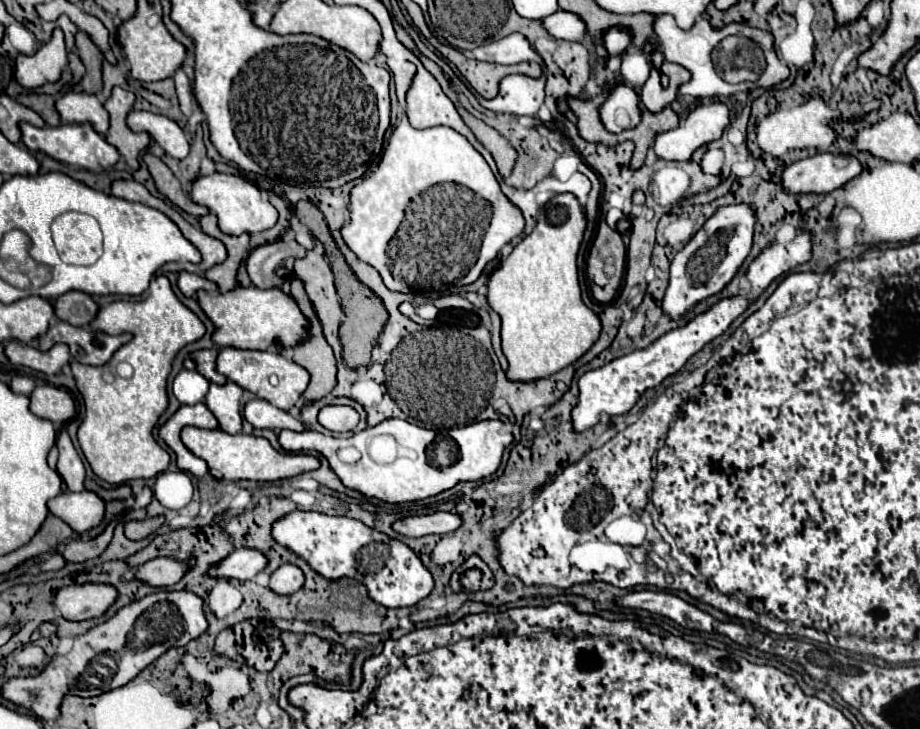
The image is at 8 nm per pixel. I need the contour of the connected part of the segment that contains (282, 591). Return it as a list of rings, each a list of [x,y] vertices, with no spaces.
[[[284,564],[270,576],[268,588],[272,592],[276,592],[278,596],[288,596],[288,594],[294,594],[302,586],[302,580],[304,580],[304,576],[302,576],[300,568],[292,566],[292,564]]]

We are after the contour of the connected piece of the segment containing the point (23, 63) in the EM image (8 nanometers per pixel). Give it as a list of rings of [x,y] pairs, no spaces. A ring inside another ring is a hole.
[[[56,28],[52,38],[40,46],[40,50],[32,56],[20,54],[16,58],[16,80],[20,86],[34,90],[46,82],[58,82],[62,68],[66,66],[66,48],[62,30]]]

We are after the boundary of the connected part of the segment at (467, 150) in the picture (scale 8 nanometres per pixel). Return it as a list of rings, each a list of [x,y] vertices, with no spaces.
[[[410,124],[394,126],[392,136],[388,138],[388,146],[378,164],[378,170],[374,170],[370,176],[366,176],[360,184],[356,184],[350,190],[348,210],[350,210],[350,220],[340,230],[344,242],[362,262],[378,270],[388,290],[404,292],[404,294],[444,294],[448,288],[472,284],[474,280],[478,280],[486,262],[494,258],[494,256],[478,256],[488,226],[492,222],[500,226],[506,224],[504,244],[508,244],[514,236],[518,236],[524,230],[522,214],[506,200],[506,196],[502,196],[500,184],[496,182],[486,160],[474,150],[474,146],[462,134],[458,134],[448,126],[434,126],[426,130],[416,130]]]

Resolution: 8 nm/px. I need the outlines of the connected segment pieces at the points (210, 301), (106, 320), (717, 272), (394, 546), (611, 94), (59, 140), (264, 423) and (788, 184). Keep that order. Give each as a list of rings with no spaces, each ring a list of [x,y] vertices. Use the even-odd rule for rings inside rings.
[[[238,286],[224,294],[208,294],[206,290],[198,290],[196,298],[204,314],[214,324],[212,342],[222,348],[232,346],[240,350],[268,350],[280,344],[284,350],[290,350],[302,344],[302,340],[310,334],[308,318],[302,314],[296,300],[280,288],[260,290],[254,286]]]
[[[158,276],[152,280],[150,284],[150,294],[144,300],[138,302],[112,302],[104,308],[98,310],[96,318],[90,322],[90,328],[106,332],[106,334],[122,334],[122,332],[130,332],[132,340],[124,346],[120,346],[114,356],[110,358],[110,362],[106,366],[86,366],[80,362],[72,362],[72,374],[76,378],[78,384],[78,392],[84,398],[86,404],[86,416],[78,428],[78,442],[80,448],[92,468],[92,472],[106,480],[108,484],[124,484],[128,480],[134,478],[154,478],[162,472],[166,472],[170,456],[168,452],[152,438],[152,428],[158,422],[160,414],[166,410],[168,406],[168,394],[166,394],[166,378],[172,370],[172,360],[176,356],[176,352],[190,344],[196,342],[198,338],[204,336],[206,328],[204,324],[198,320],[198,316],[188,310],[172,292],[170,282],[166,276]],[[110,372],[114,375],[112,382],[104,380],[104,374]]]
[[[746,204],[722,206],[712,218],[694,234],[694,238],[674,256],[670,266],[670,282],[664,294],[662,312],[670,320],[680,320],[698,302],[722,292],[736,276],[738,268],[746,260],[752,248],[754,212]]]
[[[294,510],[272,524],[272,538],[282,548],[288,548],[306,560],[316,574],[330,582],[344,576],[362,582],[368,590],[368,596],[386,608],[414,606],[434,588],[432,574],[422,566],[418,556],[406,548],[406,544],[390,540],[388,536],[346,516],[326,516],[320,512]]]
[[[618,82],[610,86],[606,100],[598,108],[600,120],[608,132],[624,132],[628,128],[636,128],[640,124],[640,94],[626,82]],[[624,110],[628,114],[628,126],[622,126],[616,122],[616,112]]]
[[[22,124],[22,142],[34,150],[34,152],[44,152],[50,158],[84,168],[88,172],[104,172],[112,168],[118,162],[118,150],[110,146],[98,132],[94,132],[90,126],[76,126],[76,124],[60,124],[56,128],[34,128],[30,124]]]
[[[254,398],[244,406],[244,418],[254,428],[270,428],[274,432],[284,430],[284,428],[294,430],[294,432],[304,430],[304,424],[298,418],[294,418],[292,414],[288,414],[288,412],[272,406],[270,402],[260,400],[260,398]]]
[[[814,154],[792,162],[782,172],[782,190],[786,194],[828,194],[862,170],[860,162],[842,154]]]

